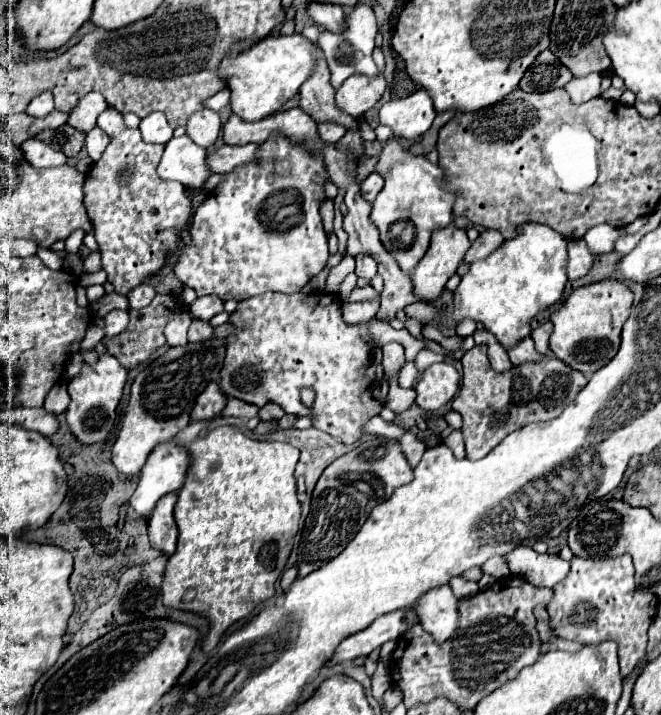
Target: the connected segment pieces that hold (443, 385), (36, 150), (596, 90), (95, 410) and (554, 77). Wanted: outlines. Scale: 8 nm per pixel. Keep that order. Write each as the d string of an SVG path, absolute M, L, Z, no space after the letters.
M442 361L430 365L416 385L416 405L424 411L436 411L452 401L460 387L460 375L454 365Z
M32 137L22 143L24 155L32 167L58 167L68 163L68 157L60 151L54 151L50 145L46 145L42 139Z
M592 73L592 75L586 75L586 77L574 77L568 85L566 85L566 91L570 93L572 101L574 103L586 103L594 97L600 95L600 73Z
M108 353L100 355L96 365L84 365L80 375L72 379L72 383L68 385L72 401L66 409L66 423L70 427L70 433L82 445L94 445L98 441L106 441L108 431L114 427L116 421L116 407L122 399L124 383L126 383L126 369L116 361L116 357Z
M546 49L544 53L540 53L540 57L536 57L532 67L528 67L528 73L524 73L520 81L520 89L526 93L534 93L534 91L546 93L546 91L564 87L570 79L572 79L570 69L564 67L552 55L552 51Z

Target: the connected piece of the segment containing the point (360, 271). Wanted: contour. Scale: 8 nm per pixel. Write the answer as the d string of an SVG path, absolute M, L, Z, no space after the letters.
M356 255L356 275L360 279L366 281L366 285L372 283L372 279L376 277L376 261L368 255Z

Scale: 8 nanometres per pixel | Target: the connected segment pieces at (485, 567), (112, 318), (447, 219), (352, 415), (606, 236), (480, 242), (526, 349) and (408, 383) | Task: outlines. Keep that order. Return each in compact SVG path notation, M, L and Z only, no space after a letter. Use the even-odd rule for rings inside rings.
M494 556L481 566L484 573L492 575L496 580L509 577L511 572L503 556Z
M114 309L110 313L106 313L104 317L104 339L112 339L116 335L120 335L120 331L124 331L128 325L128 311L122 309Z
M388 141L382 149L376 171L384 177L384 189L378 193L372 205L372 223L378 227L380 241L386 251L396 259L404 273L410 273L430 247L434 229L448 227L452 223L452 209L456 193L446 189L444 173L438 165L430 163L424 155L412 155L402 149L398 141ZM398 229L402 229L398 237Z
M264 293L260 297L250 297L238 303L238 309L230 315L230 323L236 325L236 333L228 337L226 359L222 367L220 389L242 401L264 407L266 403L278 403L286 413L294 413L298 417L314 415L314 427L326 431L334 439L352 445L360 439L362 423L378 415L382 405L374 399L372 389L374 381L364 377L364 369L370 363L372 341L368 337L368 325L346 325L340 311L340 301L330 293ZM302 389L312 389L316 393L312 409L306 407L300 399Z
M598 225L584 235L584 241L592 255L606 255L614 251L614 243L618 241L618 237L620 237L620 231L616 227Z
M486 229L486 231L480 233L480 237L474 241L474 245L468 249L464 261L466 261L466 263L480 261L480 259L488 257L490 253L494 253L504 241L506 241L506 239L504 239L498 231L494 231L494 229Z
M526 337L516 349L508 349L508 357L514 365L524 365L524 363L540 363L544 359L544 355L540 355L534 345L532 339Z
M406 361L406 365L400 369L400 385L402 388L412 388L418 377L418 369L414 361Z

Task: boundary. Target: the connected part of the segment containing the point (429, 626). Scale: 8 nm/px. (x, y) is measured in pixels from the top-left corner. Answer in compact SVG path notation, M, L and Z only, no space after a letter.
M450 585L430 589L416 603L416 611L420 613L420 625L424 627L424 631L432 633L438 645L448 641L458 629L460 623L458 603L460 601L454 597Z

